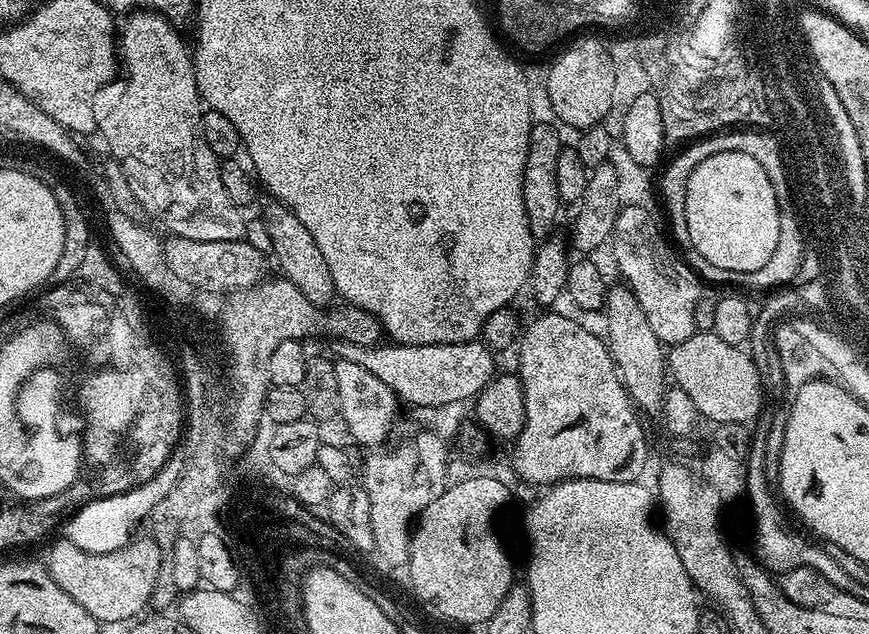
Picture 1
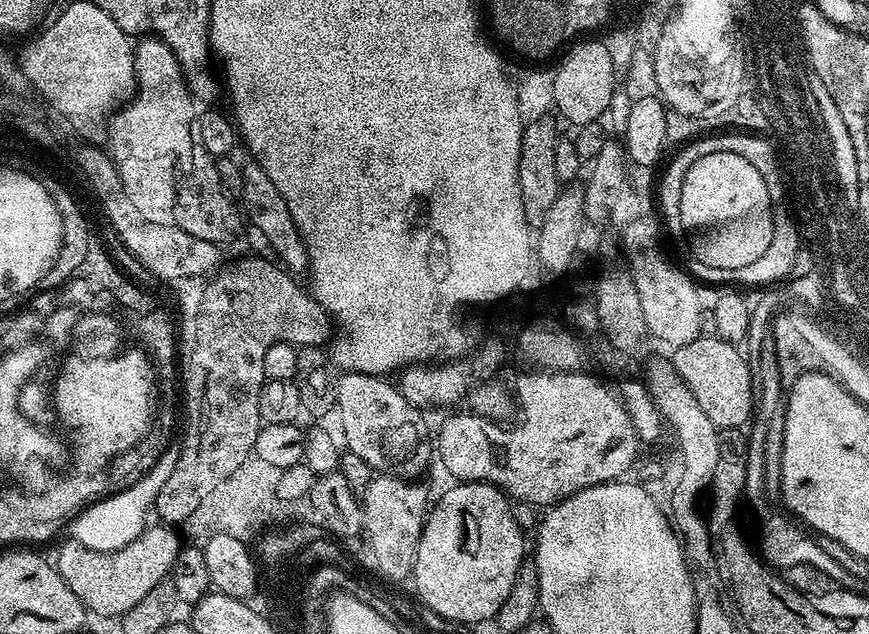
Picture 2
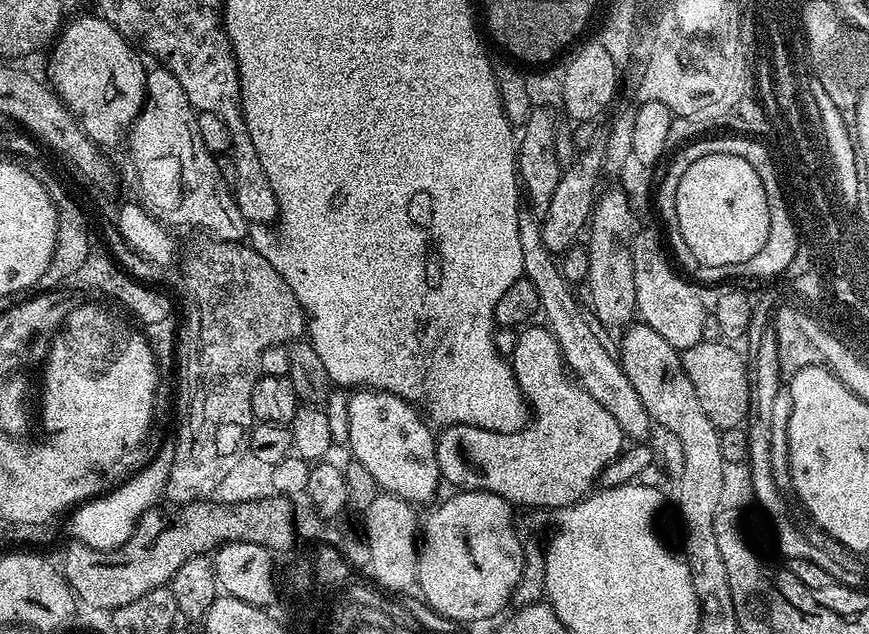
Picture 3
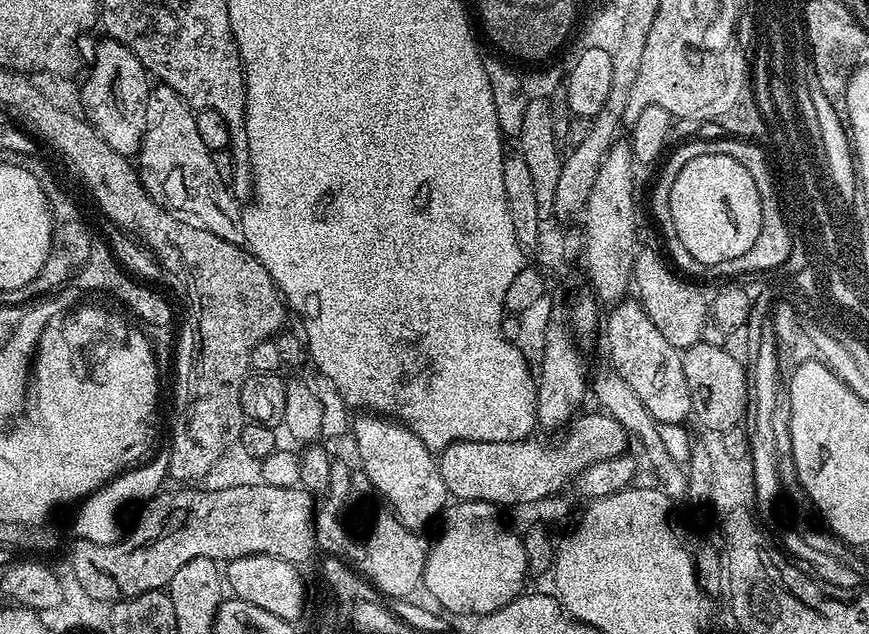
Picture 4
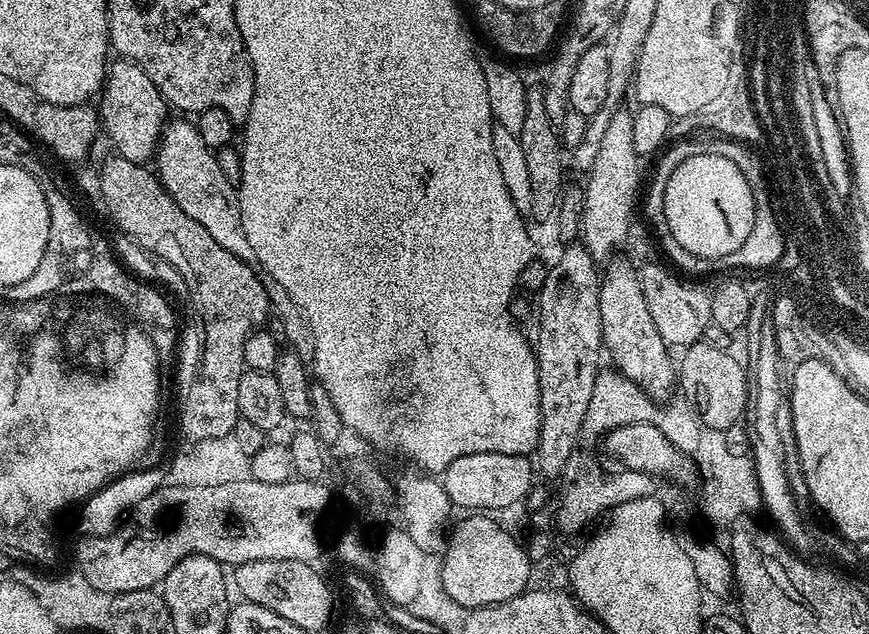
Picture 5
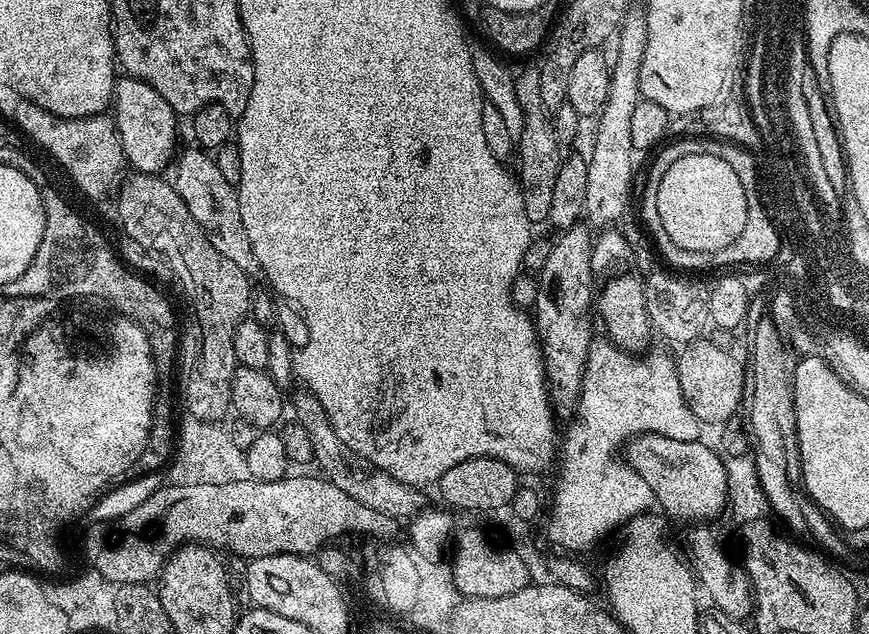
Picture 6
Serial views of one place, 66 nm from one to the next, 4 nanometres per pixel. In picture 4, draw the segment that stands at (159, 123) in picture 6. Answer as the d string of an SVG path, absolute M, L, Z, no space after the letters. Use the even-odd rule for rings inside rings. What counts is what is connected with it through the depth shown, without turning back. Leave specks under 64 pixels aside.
M104 38L104 41L97 46L96 57L92 60L92 69L89 70L88 77L85 78L84 85L80 88L80 100L84 103L85 110L88 111L88 116L86 116L87 123L91 124L97 135L104 139L106 146L111 146L113 149L120 149L121 151L133 152L144 141L144 131L148 129L150 123L150 112L148 116L148 83L150 83L148 71L142 66L142 62L138 62L138 58L121 40Z

